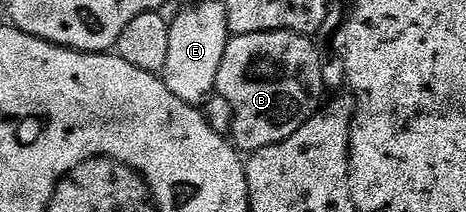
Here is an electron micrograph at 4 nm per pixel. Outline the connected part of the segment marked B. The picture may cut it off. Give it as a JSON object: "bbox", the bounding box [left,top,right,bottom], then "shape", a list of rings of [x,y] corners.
{"bbox":[216,31,324,153],"shape":[[[265,31],[233,36],[224,49],[224,61],[220,61],[216,91],[232,109],[229,134],[239,152],[253,153],[268,145],[288,141],[288,137],[303,127],[324,103],[320,53],[315,40],[309,35],[297,35],[294,31]]]}

